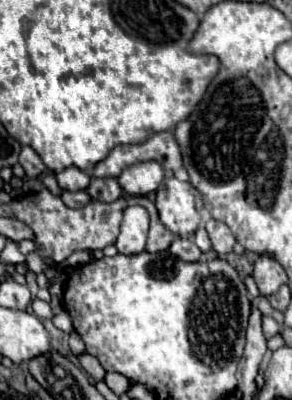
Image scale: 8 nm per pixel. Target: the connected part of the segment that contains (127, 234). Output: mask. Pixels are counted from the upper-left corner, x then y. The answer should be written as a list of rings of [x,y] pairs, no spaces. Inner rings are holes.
[[[139,205],[127,207],[125,217],[121,223],[121,233],[117,237],[115,247],[123,255],[135,255],[145,251],[145,241],[147,241],[147,231],[149,231],[149,221],[147,221],[147,211]]]

